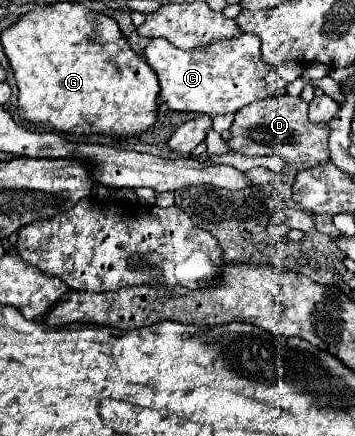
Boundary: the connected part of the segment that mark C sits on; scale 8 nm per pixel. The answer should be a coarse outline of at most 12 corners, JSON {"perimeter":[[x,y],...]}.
{"perimeter":[[242,32],[192,50],[152,38],[158,102],[216,116],[286,94]]}

